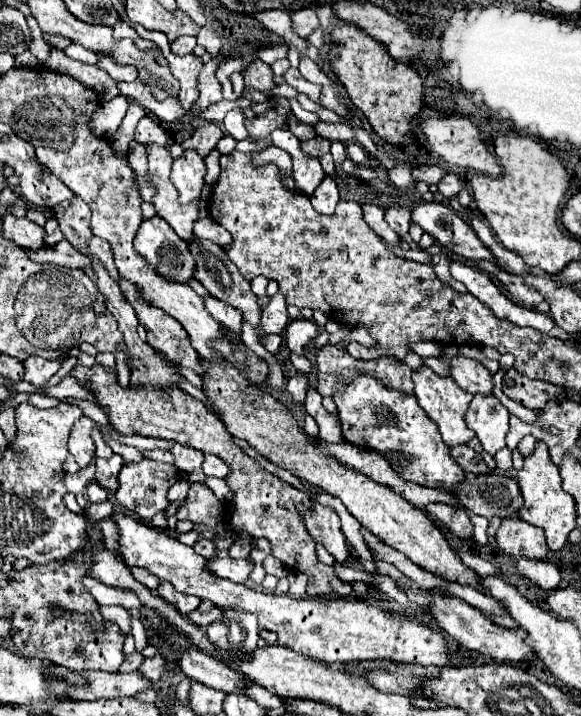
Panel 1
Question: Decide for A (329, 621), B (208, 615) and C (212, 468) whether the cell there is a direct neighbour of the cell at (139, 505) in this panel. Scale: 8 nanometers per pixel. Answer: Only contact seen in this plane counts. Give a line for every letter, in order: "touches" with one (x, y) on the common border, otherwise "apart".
A: touches (134, 516)
B: apart
C: apart

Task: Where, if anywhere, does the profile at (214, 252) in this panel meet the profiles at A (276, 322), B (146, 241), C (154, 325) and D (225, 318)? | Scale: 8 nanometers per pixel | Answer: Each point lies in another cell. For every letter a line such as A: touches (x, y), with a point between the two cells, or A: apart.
A: touches (261, 323)
B: touches (193, 258)
C: apart
D: touches (230, 304)

